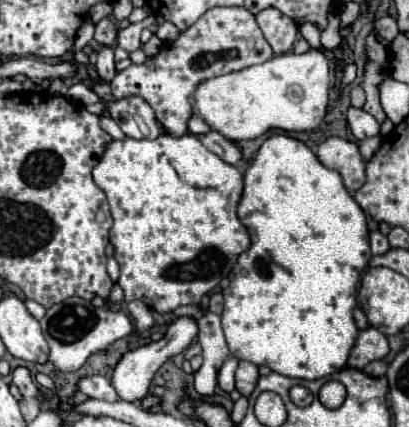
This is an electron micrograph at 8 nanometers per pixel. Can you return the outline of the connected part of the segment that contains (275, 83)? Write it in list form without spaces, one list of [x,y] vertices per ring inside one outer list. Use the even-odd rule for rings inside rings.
[[[307,51],[303,55],[295,53],[285,53],[277,55],[261,65],[247,67],[237,73],[221,75],[209,81],[203,81],[195,95],[193,95],[193,105],[197,113],[209,123],[213,131],[219,131],[225,139],[229,141],[247,141],[247,139],[257,139],[265,135],[271,129],[281,129],[289,133],[303,133],[303,131],[315,131],[323,117],[327,115],[329,107],[329,65],[327,59],[321,51]]]

